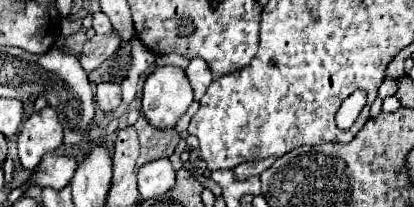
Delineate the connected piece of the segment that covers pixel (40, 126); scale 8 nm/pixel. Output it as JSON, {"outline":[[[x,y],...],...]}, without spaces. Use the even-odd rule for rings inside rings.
{"outline":[[[45,107],[39,113],[29,117],[17,135],[19,161],[25,169],[33,171],[41,157],[49,151],[55,151],[63,143],[63,127],[57,119],[57,111],[53,107]]]}

